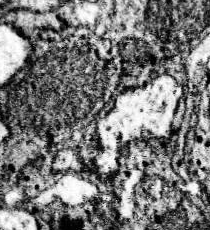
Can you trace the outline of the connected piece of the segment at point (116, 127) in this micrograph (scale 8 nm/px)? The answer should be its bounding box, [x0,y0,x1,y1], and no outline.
[90,74,182,180]

